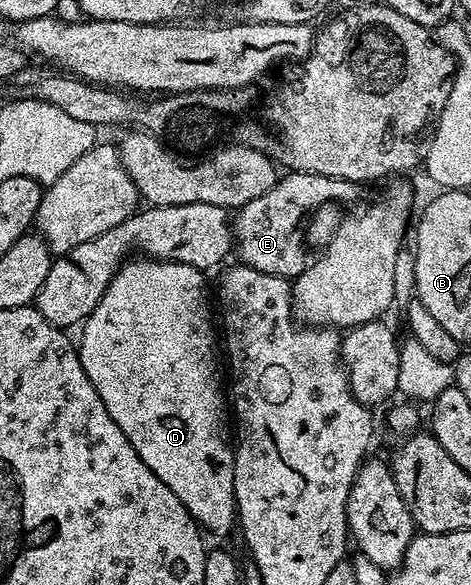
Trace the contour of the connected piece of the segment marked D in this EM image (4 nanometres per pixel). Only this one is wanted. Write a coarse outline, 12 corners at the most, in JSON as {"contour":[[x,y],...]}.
{"contour":[[132,257],[90,385],[205,532],[238,523],[205,272]]}

